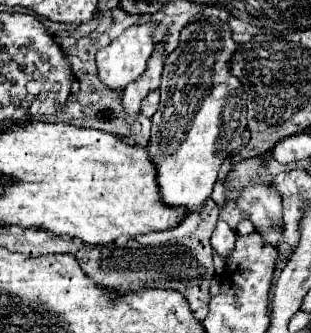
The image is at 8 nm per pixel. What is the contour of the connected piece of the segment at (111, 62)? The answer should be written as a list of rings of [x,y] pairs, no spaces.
[[[152,22],[132,24],[96,54],[98,76],[108,88],[124,92],[130,82],[138,80],[144,74],[146,62],[152,54],[150,36],[154,30],[156,24]]]

